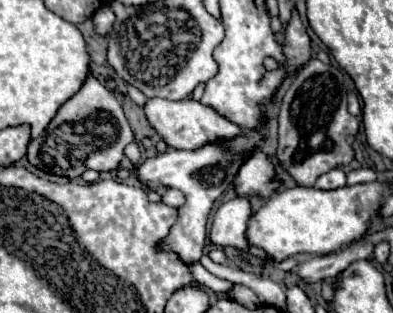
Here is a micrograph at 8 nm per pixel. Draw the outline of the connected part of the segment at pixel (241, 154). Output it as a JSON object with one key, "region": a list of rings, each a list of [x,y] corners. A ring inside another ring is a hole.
{"region":[[[264,115],[260,119],[260,129],[250,129],[240,133],[238,137],[232,139],[218,139],[214,143],[206,143],[198,149],[184,151],[184,149],[168,149],[164,153],[158,153],[156,157],[144,161],[138,165],[136,177],[148,187],[148,189],[158,189],[158,187],[176,187],[184,193],[186,201],[182,207],[178,207],[178,223],[170,231],[164,243],[160,243],[162,249],[176,251],[178,257],[182,257],[184,263],[198,261],[202,257],[202,249],[206,243],[206,223],[210,209],[214,201],[234,183],[240,167],[246,163],[246,159],[260,147],[266,139],[266,125],[270,117]]]}

